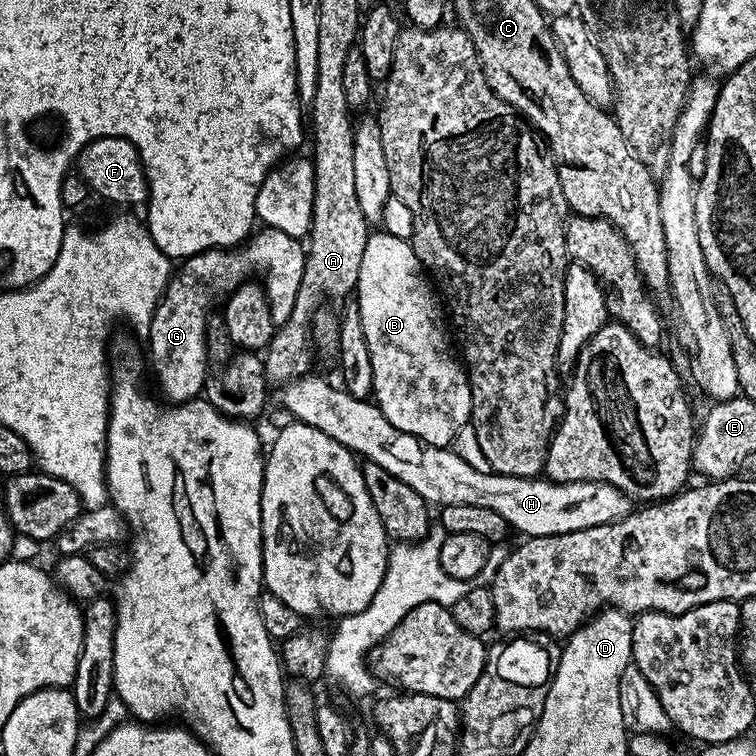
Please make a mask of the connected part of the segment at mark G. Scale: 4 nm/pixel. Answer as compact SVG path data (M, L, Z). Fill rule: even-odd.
M261 227L259 231L249 235L243 246L211 248L208 252L187 257L168 281L161 302L152 315L146 339L156 380L169 396L169 401L195 400L201 395L204 368L208 364L204 331L207 330L210 306L215 296L230 294L249 278L255 277L252 275L257 272L268 296L274 322L279 326L290 318L298 298L298 286L302 286L305 245L290 234L282 234L282 230Z

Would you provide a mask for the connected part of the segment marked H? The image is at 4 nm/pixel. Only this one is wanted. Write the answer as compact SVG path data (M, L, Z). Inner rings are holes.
M316 375L300 376L281 387L284 389L280 392L280 404L292 415L289 417L322 430L322 434L334 438L357 457L366 456L367 461L382 466L382 470L390 470L390 474L402 478L410 490L418 490L429 505L486 506L486 510L502 514L509 529L516 531L517 528L524 538L570 534L590 526L612 524L634 511L632 497L606 482L571 480L556 484L547 478L500 476L491 470L474 470L474 466L451 447L425 444L414 434L398 430L371 399L351 396L343 387L335 388Z

